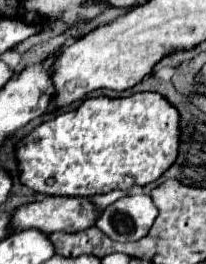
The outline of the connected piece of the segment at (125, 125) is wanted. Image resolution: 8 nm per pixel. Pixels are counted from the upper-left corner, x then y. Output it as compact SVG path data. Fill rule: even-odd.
M140 92L140 94L132 94L132 96L124 96L124 98L108 98L108 96L96 96L96 98L88 98L84 100L76 110L64 112L58 118L52 118L44 124L40 124L34 132L30 132L26 136L26 140L18 146L18 162L20 162L20 180L22 184L26 184L28 188L32 188L34 192L42 192L42 194L54 194L54 196L96 196L96 194L106 194L112 190L130 190L132 186L146 186L150 182L156 182L174 162L176 162L176 154L180 148L180 112L174 104L170 104L162 94L158 92Z

